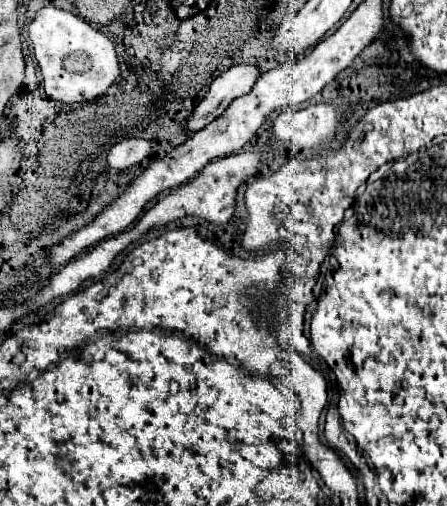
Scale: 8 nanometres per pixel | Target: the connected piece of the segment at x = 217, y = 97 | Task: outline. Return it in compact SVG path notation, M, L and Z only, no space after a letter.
M239 64L229 68L227 72L219 74L205 98L195 106L191 116L183 124L185 134L193 134L213 122L217 116L223 114L223 110L239 96L247 94L253 84L259 78L259 70L255 64Z

